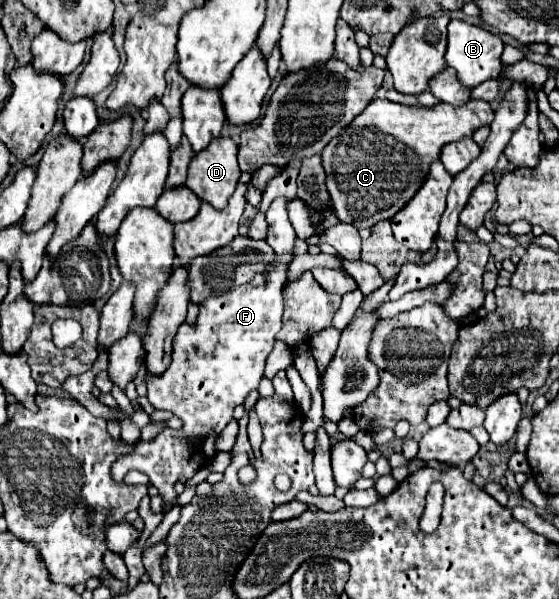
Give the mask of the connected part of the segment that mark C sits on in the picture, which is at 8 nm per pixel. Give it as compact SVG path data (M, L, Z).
M374 98L322 152L326 186L338 220L356 228L372 228L382 220L390 220L420 190L430 164L440 158L440 150L450 142L472 136L482 126L490 126L492 118L492 106L474 98L458 108L450 104L408 108L386 98Z

